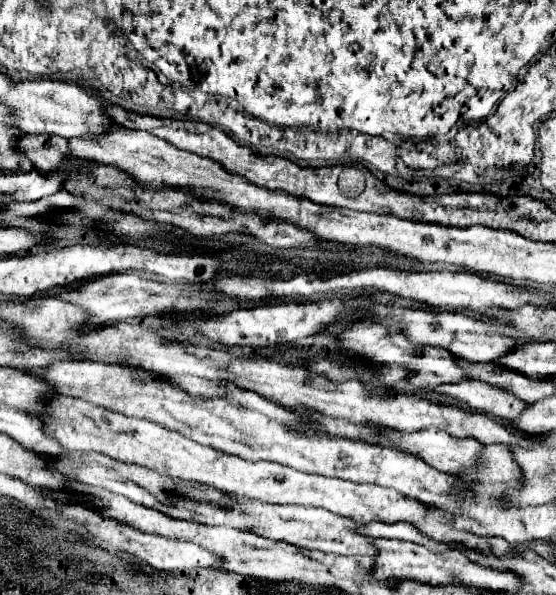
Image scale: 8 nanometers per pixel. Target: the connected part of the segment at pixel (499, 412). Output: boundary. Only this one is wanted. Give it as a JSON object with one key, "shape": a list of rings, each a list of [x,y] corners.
{"shape":[[[462,380],[458,384],[440,384],[432,388],[432,392],[456,398],[476,412],[492,414],[496,418],[506,420],[516,418],[516,414],[526,408],[526,404],[518,402],[518,398],[512,398],[512,394],[506,394],[504,390],[494,390],[492,386],[474,380]]]}

